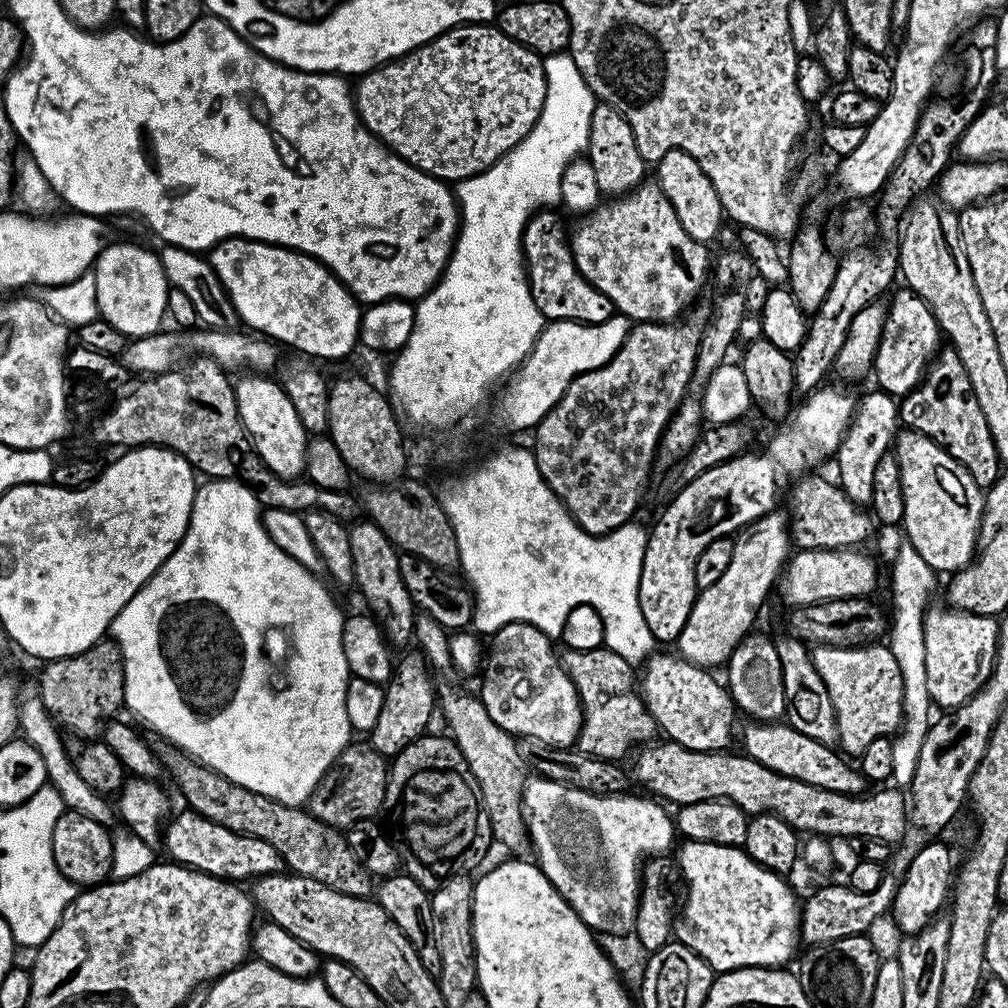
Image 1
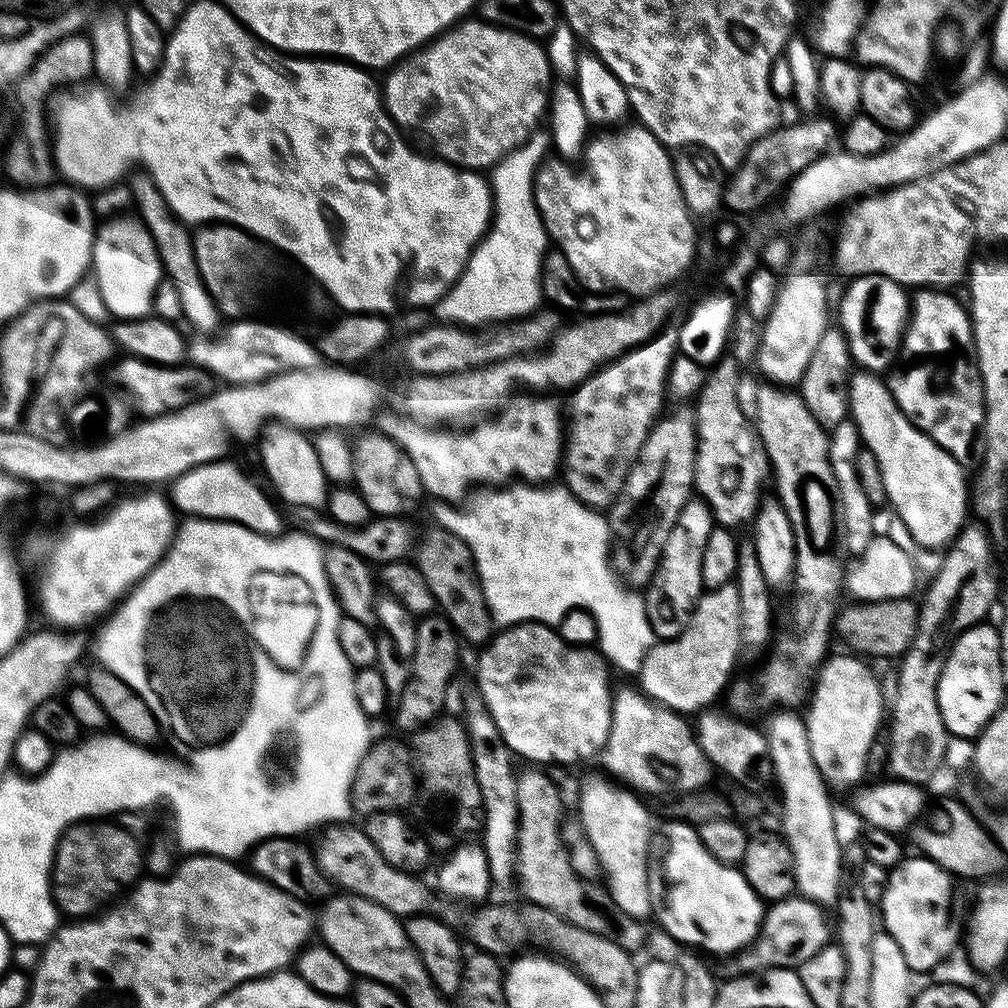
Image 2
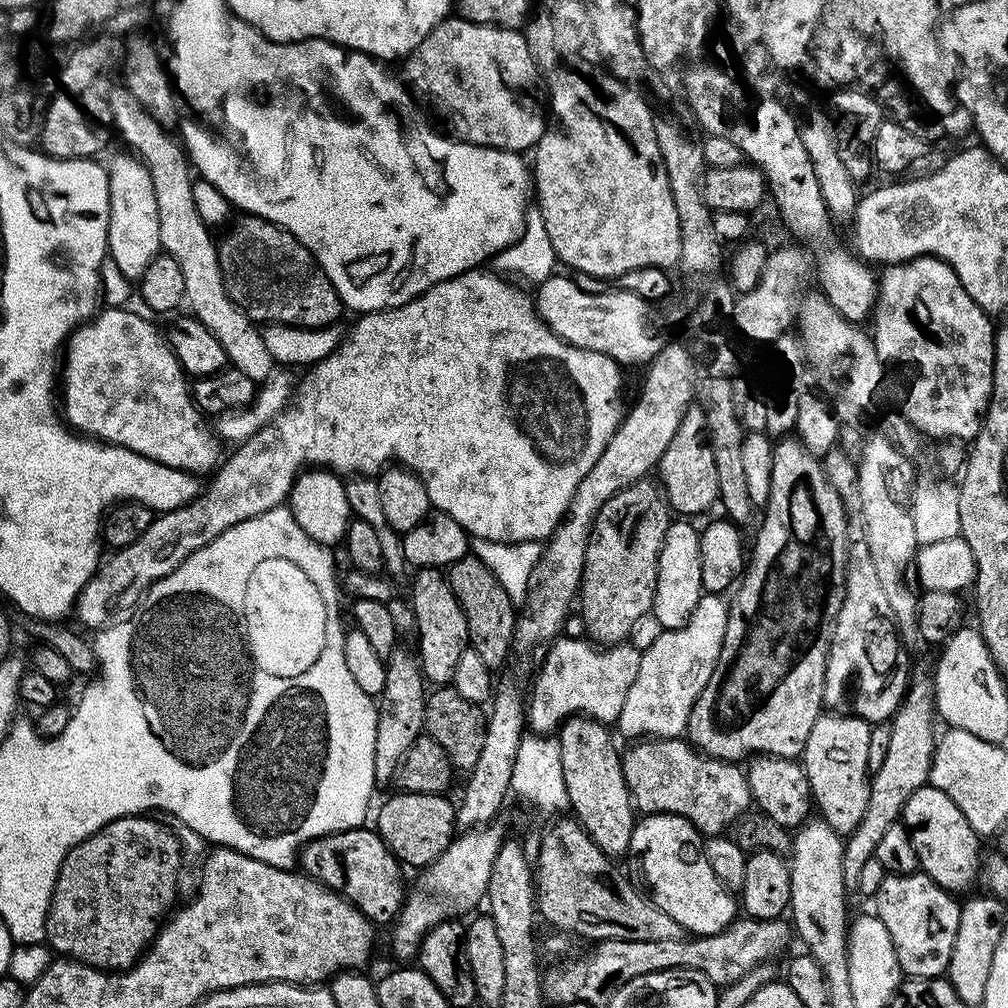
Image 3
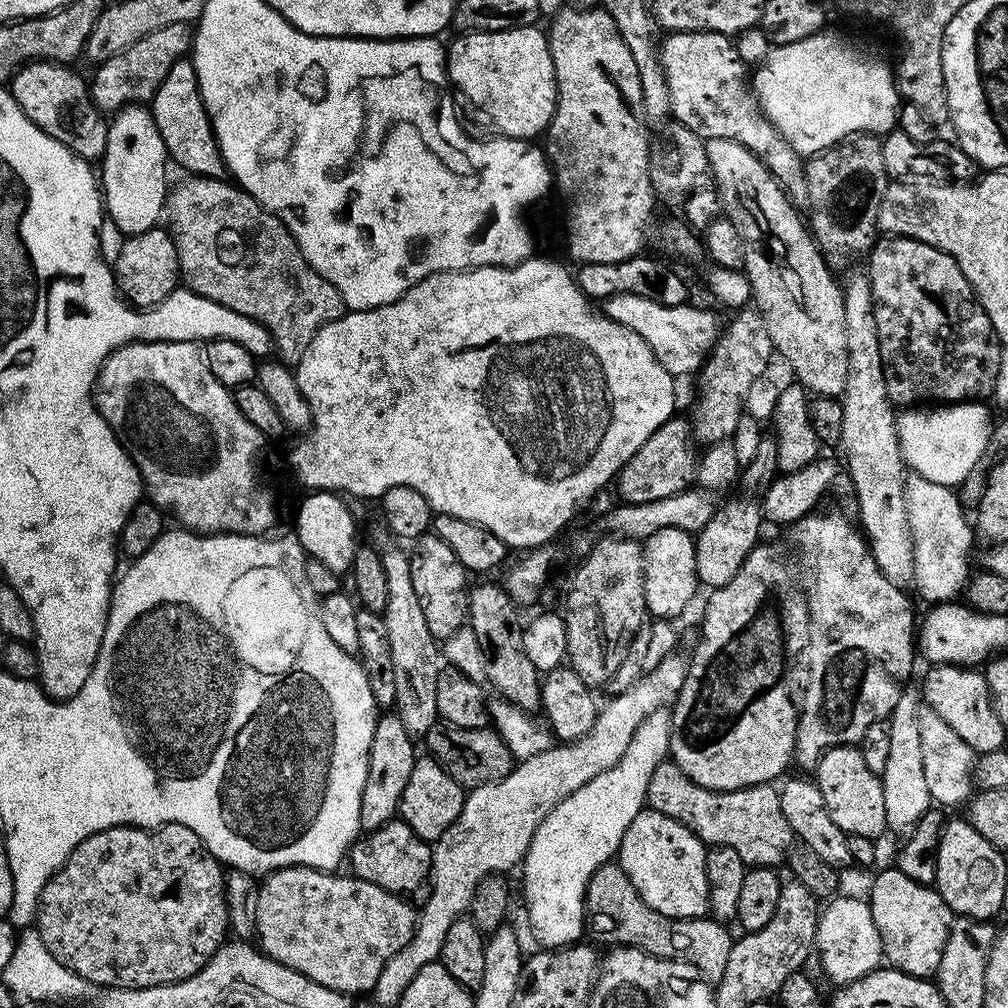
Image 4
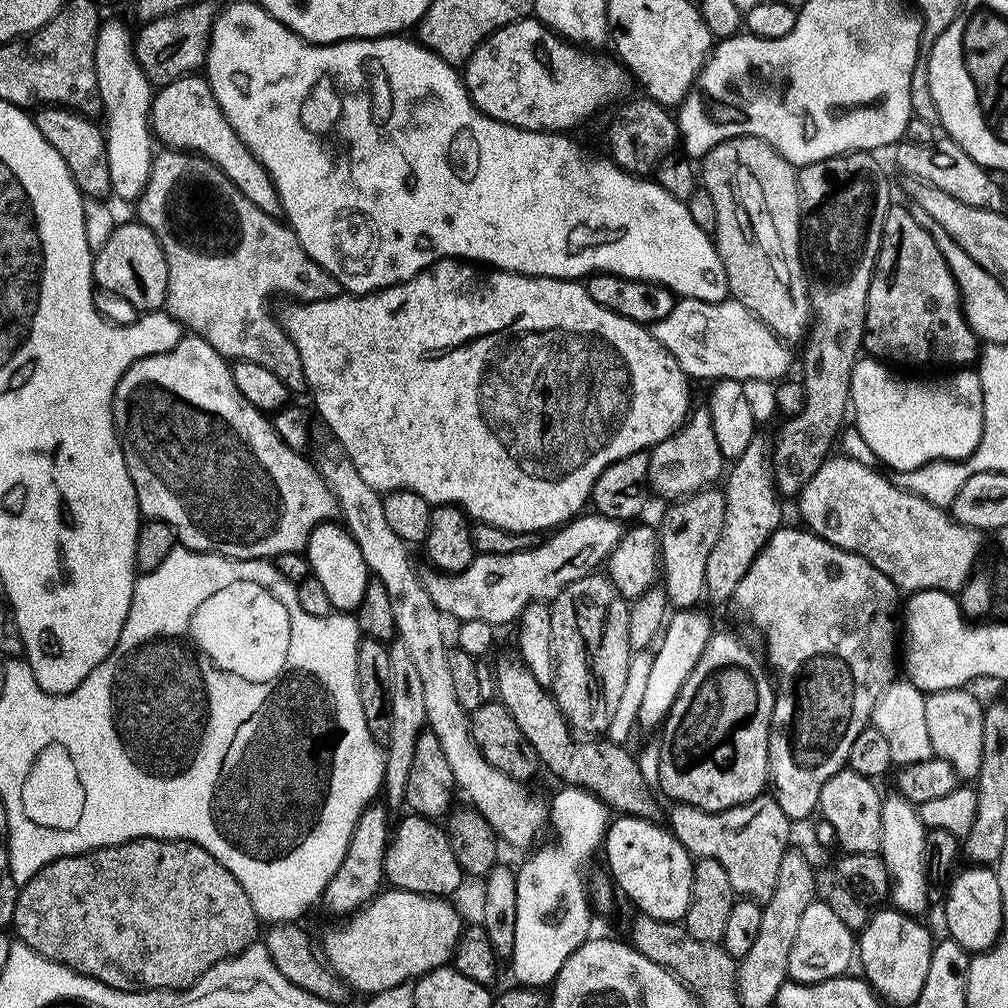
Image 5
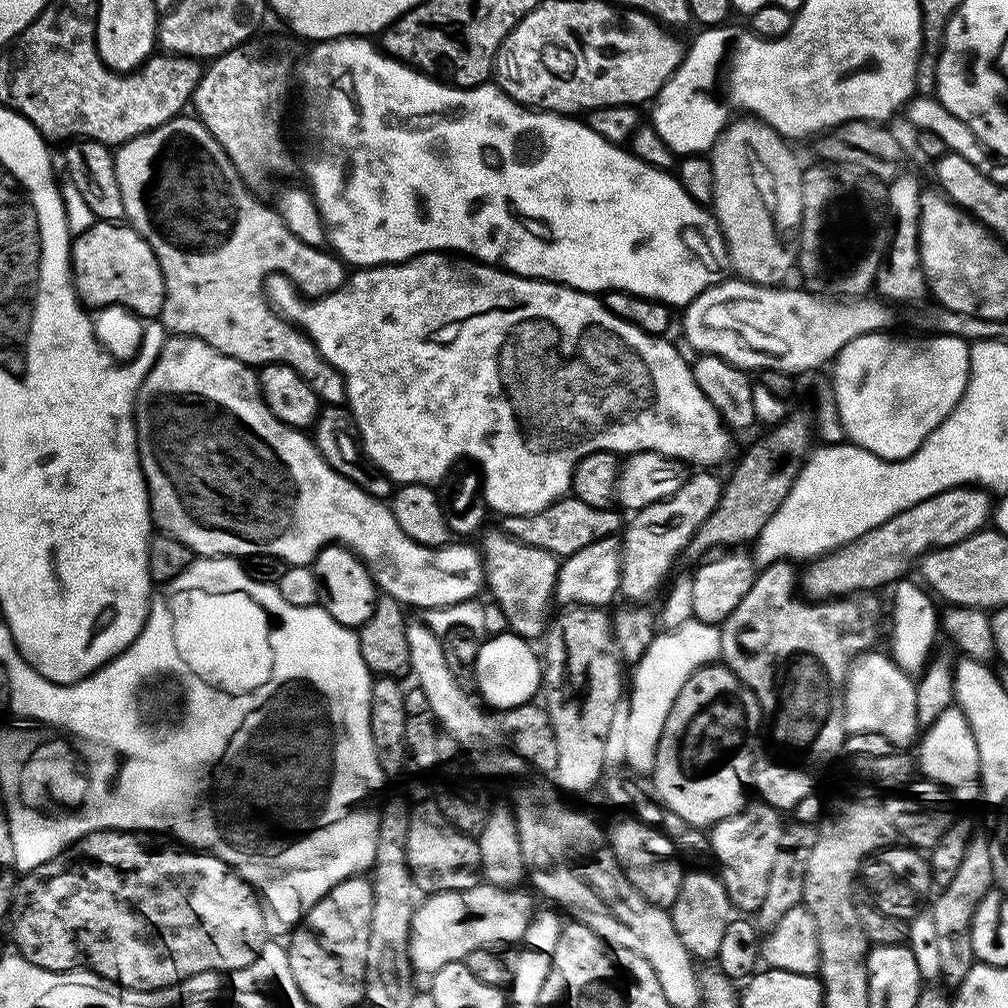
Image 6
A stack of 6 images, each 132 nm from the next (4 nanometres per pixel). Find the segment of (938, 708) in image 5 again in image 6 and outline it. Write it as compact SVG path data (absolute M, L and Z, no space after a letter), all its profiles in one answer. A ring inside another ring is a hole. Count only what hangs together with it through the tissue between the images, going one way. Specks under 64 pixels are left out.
M953 706L938 714L936 721L926 729L923 736L919 741L920 760L918 756L919 771L920 768L924 771L921 772L923 779L939 784L950 793L953 801L956 799L960 804L970 803L975 796L977 799L981 795L978 746L974 746L974 734L970 730L970 722L966 722L959 708Z

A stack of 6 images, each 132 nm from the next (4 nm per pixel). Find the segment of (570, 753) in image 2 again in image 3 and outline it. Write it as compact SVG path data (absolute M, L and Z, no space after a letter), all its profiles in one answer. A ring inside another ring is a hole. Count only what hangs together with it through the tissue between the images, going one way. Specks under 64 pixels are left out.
M560 638L552 646L532 684L532 701L530 698L526 704L527 727L536 734L552 734L569 716L577 714L591 716L605 726L615 725L626 694L638 678L641 649L632 642L603 648L584 638Z

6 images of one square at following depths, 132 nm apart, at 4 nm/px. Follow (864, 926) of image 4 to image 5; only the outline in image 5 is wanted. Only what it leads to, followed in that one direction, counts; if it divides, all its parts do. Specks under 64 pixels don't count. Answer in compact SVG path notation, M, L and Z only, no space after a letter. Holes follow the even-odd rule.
M817 898L812 901L810 906L806 906L806 910L798 922L798 938L794 942L794 950L790 950L788 975L800 984L820 984L823 980L843 976L851 969L848 967L854 964L854 953L857 948L858 944L854 939L853 929L848 928L846 922L842 922L842 918L838 918L838 914L834 914L834 910L830 910L830 906L826 906L823 900Z

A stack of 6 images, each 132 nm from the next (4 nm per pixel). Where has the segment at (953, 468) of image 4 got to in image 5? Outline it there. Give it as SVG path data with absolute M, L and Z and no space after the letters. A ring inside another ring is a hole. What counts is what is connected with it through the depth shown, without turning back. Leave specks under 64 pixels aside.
M860 358L853 366L853 373L850 374L850 412L852 416L853 414L856 415L856 428L860 431L860 436L864 439L865 446L882 463L889 464L893 473L913 472L915 468L920 468L924 464L933 462L959 462L966 459L978 446L978 442L982 438L982 426L984 425L984 395L982 394L982 382L980 381L979 371L960 370L952 374L949 380L940 380L937 384L923 384L920 380L904 380L899 375L896 375L893 380L888 380L888 375L891 373L893 373L893 369L887 363L875 358Z

